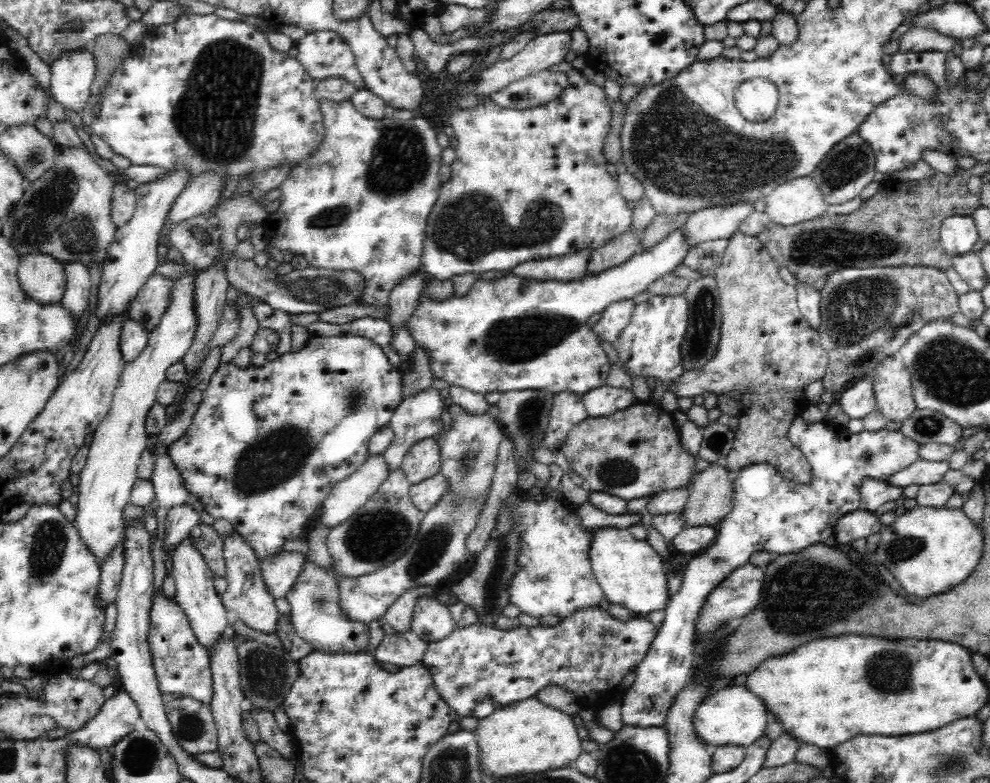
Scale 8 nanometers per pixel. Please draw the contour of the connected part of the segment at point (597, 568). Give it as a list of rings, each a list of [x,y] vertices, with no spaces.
[[[602,527],[594,532],[589,555],[594,579],[610,605],[624,606],[640,617],[665,608],[670,597],[662,559],[645,540],[636,540],[626,528]]]

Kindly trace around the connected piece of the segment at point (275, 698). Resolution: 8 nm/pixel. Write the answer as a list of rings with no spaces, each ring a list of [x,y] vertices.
[[[229,631],[237,648],[238,674],[241,680],[244,698],[252,703],[252,708],[272,711],[282,707],[295,680],[301,675],[299,661],[292,659],[289,651],[283,647],[272,647],[255,639],[239,637],[235,631]]]

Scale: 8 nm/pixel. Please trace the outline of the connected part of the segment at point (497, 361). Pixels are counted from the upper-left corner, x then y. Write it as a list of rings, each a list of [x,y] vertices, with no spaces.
[[[675,229],[652,248],[634,253],[630,260],[616,268],[598,274],[584,274],[580,280],[535,281],[512,274],[493,279],[476,279],[468,292],[462,296],[454,292],[446,300],[429,298],[422,288],[414,314],[407,321],[407,330],[424,351],[428,351],[432,378],[442,378],[450,387],[486,392],[510,392],[538,389],[552,393],[570,391],[579,395],[606,385],[611,361],[600,341],[588,327],[588,319],[595,312],[604,312],[610,303],[630,300],[647,290],[657,278],[673,272],[688,252],[689,243],[684,232]]]

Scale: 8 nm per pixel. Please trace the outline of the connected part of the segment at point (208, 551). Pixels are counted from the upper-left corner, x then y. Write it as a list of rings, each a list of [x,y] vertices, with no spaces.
[[[200,521],[192,528],[189,537],[193,538],[193,544],[202,553],[202,559],[213,575],[225,577],[227,568],[223,555],[223,539],[213,526]]]

